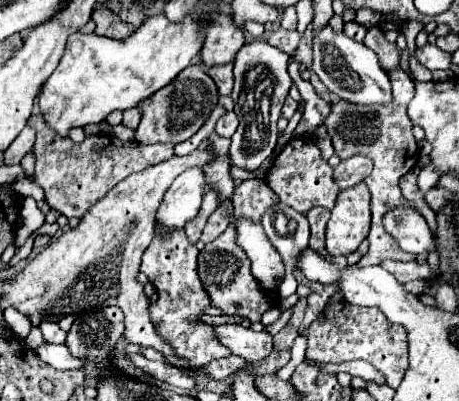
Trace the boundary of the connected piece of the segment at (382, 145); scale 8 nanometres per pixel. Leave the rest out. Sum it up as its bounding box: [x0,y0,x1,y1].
[324,66,418,266]

